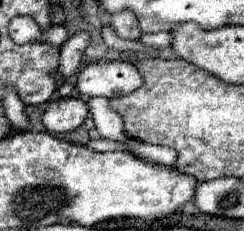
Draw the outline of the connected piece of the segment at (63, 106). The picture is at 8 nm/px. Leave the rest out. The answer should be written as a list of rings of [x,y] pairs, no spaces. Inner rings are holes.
[[[62,97],[60,101],[52,101],[48,105],[48,109],[44,111],[42,115],[42,123],[44,127],[50,131],[50,133],[70,133],[70,131],[76,131],[84,119],[88,115],[88,105],[82,101],[82,99],[76,99],[76,97]]]

